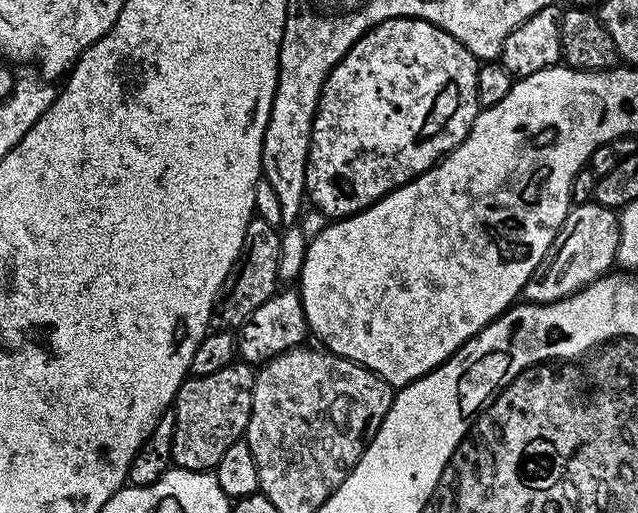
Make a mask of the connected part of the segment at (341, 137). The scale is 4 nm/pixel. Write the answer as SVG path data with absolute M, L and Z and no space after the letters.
M388 19L365 33L330 72L320 94L306 165L307 202L333 220L345 219L439 163L463 142L481 110L476 96L477 66L475 55L425 19Z

